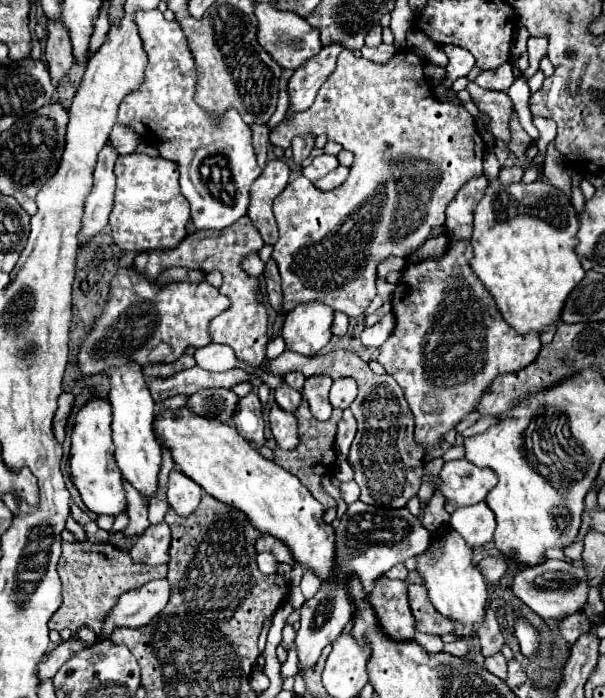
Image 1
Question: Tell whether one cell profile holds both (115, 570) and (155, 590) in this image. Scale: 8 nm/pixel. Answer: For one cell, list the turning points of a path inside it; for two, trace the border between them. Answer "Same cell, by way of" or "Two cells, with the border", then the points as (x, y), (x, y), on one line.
Two cells, with the border (97, 634), (100, 634), (102, 618), (111, 612), (118, 598), (125, 591), (142, 587), (145, 583), (152, 580), (166, 578)

